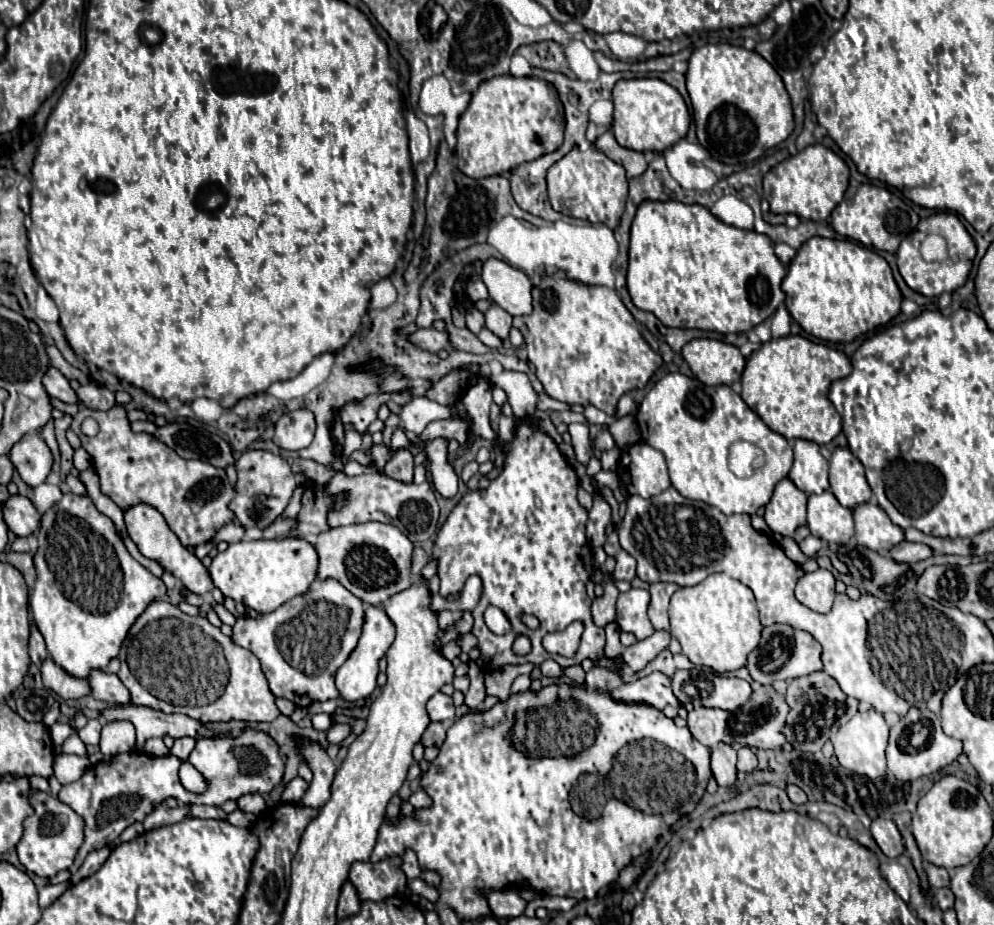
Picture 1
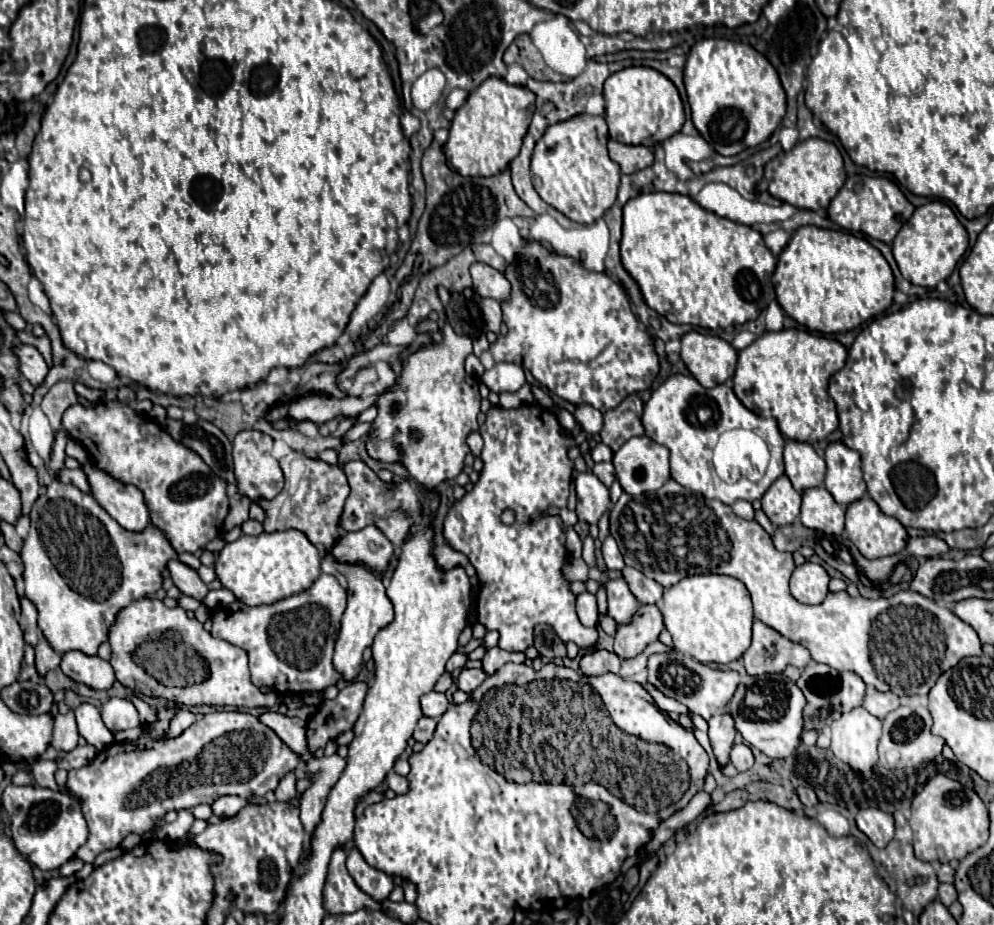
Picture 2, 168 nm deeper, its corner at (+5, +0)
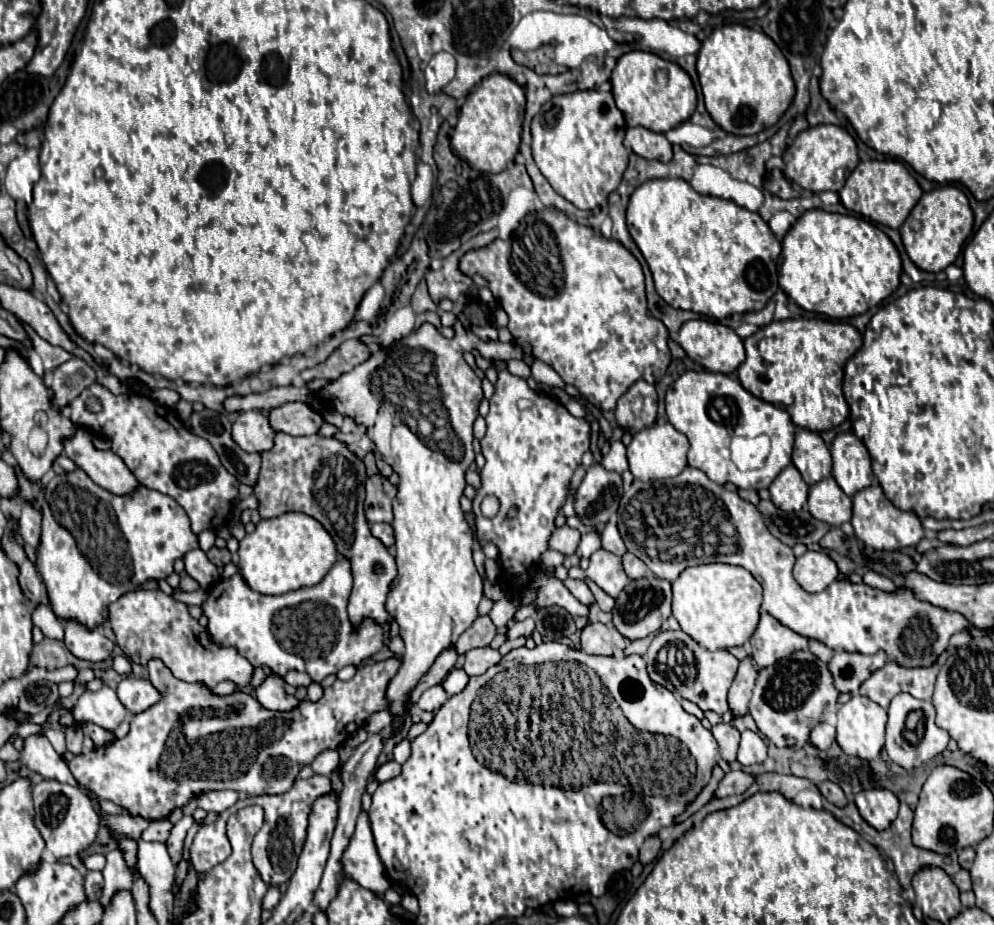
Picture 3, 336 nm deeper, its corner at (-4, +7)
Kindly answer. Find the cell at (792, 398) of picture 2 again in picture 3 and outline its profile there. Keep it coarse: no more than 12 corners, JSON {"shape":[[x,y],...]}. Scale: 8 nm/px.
{"shape":[[771,321],[745,339],[739,381],[821,433],[849,417],[855,327]]}

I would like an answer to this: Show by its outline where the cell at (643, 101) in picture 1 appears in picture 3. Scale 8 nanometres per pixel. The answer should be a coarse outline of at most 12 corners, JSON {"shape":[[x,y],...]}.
{"shape":[[645,51],[611,75],[627,127],[667,133],[697,105],[691,77]]}

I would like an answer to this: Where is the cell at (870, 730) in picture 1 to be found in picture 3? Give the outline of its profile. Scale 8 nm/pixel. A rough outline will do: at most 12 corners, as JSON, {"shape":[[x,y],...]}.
{"shape":[[863,695],[837,711],[847,755],[877,759],[887,711]]}

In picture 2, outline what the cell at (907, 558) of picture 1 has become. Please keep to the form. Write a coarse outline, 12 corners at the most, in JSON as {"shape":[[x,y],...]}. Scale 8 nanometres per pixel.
{"shape":[[938,536],[910,538],[908,552],[914,556],[942,556],[950,546]]}

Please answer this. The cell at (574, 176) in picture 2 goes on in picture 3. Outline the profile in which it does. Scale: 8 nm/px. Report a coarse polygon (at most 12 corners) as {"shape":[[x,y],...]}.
{"shape":[[611,93],[541,107],[533,159],[549,185],[593,211],[629,163]]}

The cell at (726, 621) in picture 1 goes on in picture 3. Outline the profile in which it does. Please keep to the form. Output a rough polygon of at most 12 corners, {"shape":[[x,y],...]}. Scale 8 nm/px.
{"shape":[[735,565],[687,567],[673,617],[709,651],[745,645],[761,585]]}

